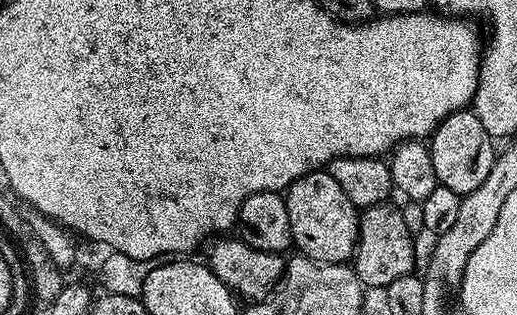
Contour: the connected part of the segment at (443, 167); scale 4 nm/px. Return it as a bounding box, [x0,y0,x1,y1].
[428,110,495,197]

